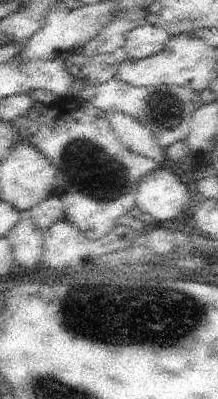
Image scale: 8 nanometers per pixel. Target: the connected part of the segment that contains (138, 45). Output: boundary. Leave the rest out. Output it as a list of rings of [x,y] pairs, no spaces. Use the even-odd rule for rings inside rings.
[[[145,23],[127,34],[122,51],[125,51],[127,59],[140,60],[163,51],[170,39],[171,35],[165,28]]]

